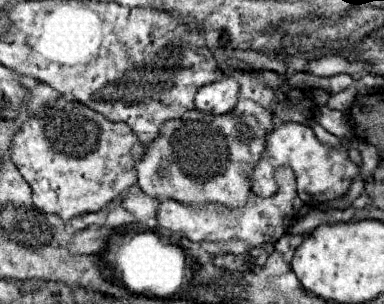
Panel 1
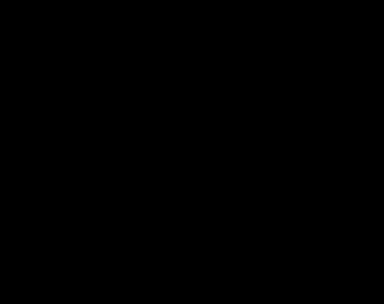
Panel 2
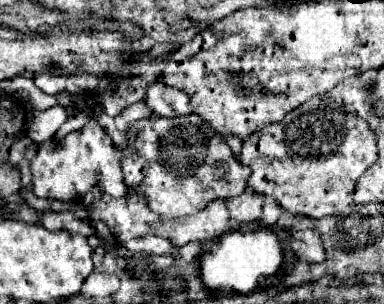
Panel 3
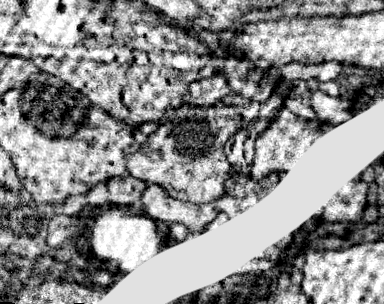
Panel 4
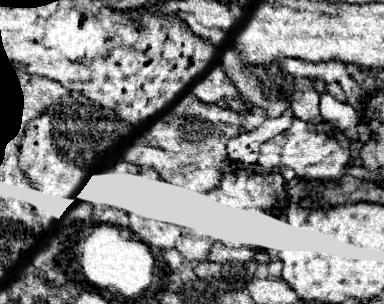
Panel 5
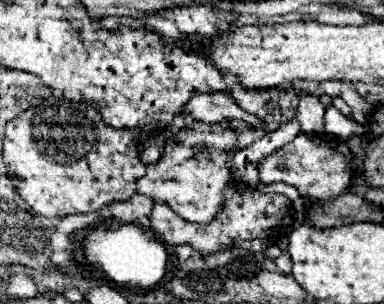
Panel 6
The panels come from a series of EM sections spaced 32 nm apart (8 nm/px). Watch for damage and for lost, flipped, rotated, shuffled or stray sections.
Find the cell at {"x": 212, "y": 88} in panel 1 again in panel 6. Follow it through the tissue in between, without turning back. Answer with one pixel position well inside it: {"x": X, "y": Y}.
{"x": 212, "y": 108}

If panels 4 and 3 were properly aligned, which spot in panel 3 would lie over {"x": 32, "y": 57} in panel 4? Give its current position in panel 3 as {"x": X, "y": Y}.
{"x": 341, "y": 75}

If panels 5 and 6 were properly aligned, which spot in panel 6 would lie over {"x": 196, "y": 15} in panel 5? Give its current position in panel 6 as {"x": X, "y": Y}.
{"x": 173, "y": 20}

